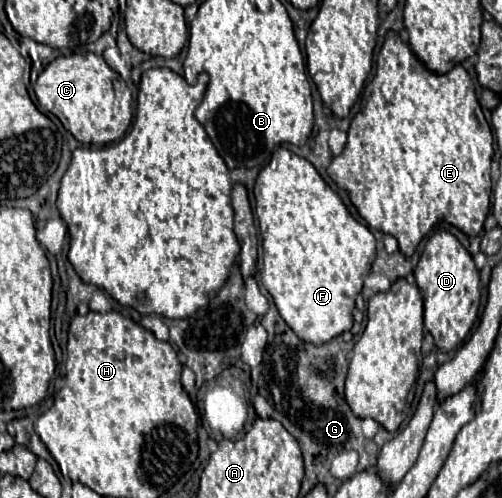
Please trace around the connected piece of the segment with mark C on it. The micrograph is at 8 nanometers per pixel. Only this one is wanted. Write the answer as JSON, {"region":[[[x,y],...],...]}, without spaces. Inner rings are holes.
{"region":[[[85,52],[85,54],[73,54],[69,58],[61,56],[57,60],[53,60],[37,78],[35,82],[35,96],[39,100],[39,106],[41,110],[47,110],[47,112],[53,112],[61,124],[83,144],[109,144],[109,142],[115,142],[119,140],[127,128],[131,126],[131,120],[133,120],[133,96],[131,90],[127,88],[125,80],[107,66],[107,62],[101,58],[101,56],[95,56],[93,52]],[[115,80],[121,80],[121,92],[115,88]]]}

